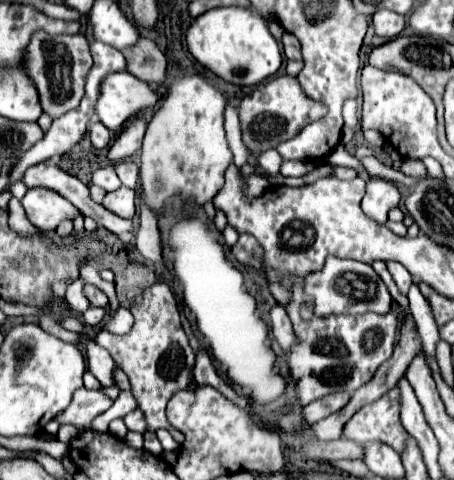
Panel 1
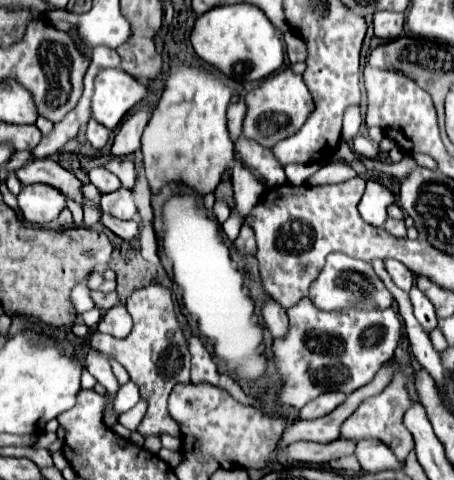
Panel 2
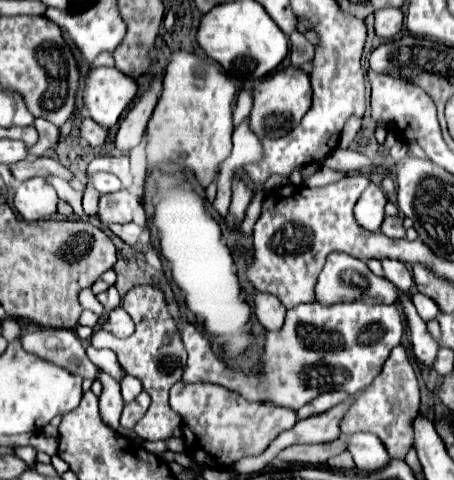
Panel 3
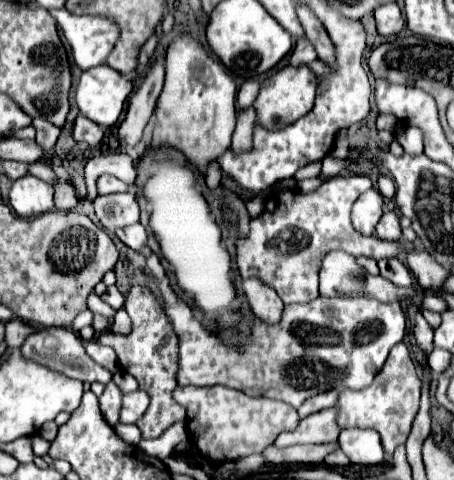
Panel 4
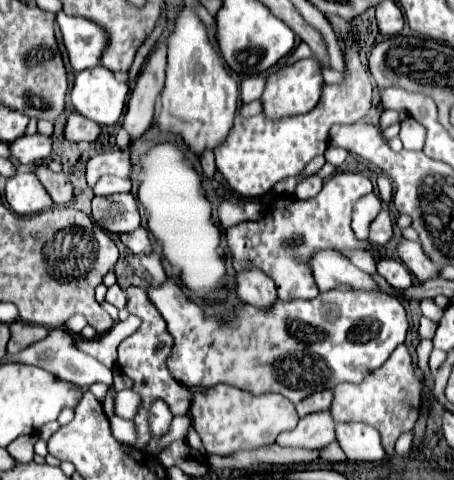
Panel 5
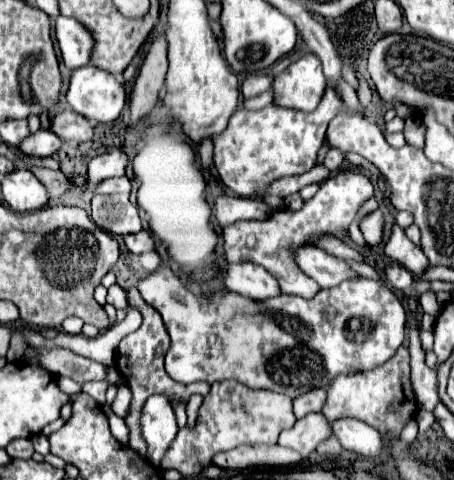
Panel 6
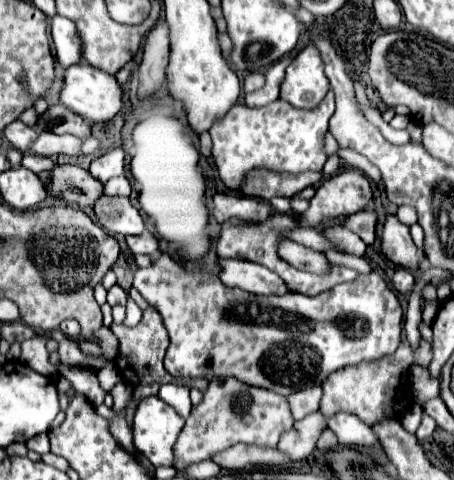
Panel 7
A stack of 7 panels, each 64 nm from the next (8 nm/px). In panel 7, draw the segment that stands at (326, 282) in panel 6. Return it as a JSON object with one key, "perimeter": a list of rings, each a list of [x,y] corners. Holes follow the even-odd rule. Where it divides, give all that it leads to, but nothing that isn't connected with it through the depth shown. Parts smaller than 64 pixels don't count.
{"perimeter":[[[282,240],[278,244],[278,256],[282,260],[290,262],[292,266],[296,266],[300,270],[308,270],[308,272],[322,272],[324,268],[328,268],[328,260],[322,252],[310,250],[292,240]]]}

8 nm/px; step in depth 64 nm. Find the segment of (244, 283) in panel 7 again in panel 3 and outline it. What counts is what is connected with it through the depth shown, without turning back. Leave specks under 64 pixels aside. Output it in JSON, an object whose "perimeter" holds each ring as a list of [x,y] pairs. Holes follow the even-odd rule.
{"perimeter":[[[254,290],[254,314],[264,328],[276,330],[280,324],[284,324],[286,308],[274,294]]]}

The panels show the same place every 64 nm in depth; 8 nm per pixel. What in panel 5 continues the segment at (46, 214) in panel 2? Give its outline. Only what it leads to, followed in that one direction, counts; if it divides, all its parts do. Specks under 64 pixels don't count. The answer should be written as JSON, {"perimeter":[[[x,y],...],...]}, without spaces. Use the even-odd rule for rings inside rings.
{"perimeter":[[[18,172],[6,180],[6,202],[16,214],[36,214],[52,206],[52,198],[32,172]]]}

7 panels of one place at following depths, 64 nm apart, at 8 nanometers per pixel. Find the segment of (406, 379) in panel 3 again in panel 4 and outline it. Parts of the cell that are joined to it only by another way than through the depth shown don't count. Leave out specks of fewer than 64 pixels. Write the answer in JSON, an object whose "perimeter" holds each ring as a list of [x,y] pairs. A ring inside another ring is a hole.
{"perimeter":[[[396,344],[384,364],[384,368],[376,374],[374,382],[370,386],[366,386],[364,390],[350,390],[344,388],[340,390],[338,396],[338,426],[340,428],[374,428],[378,430],[378,434],[382,436],[382,446],[386,450],[388,456],[392,456],[394,448],[398,444],[404,444],[412,422],[418,414],[418,404],[420,404],[420,378],[414,370],[414,362],[408,354],[406,344]]]}

